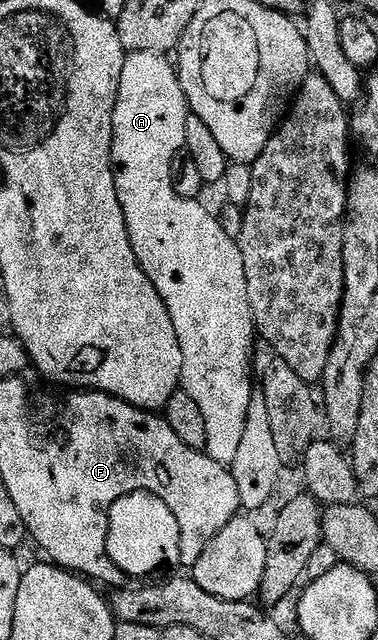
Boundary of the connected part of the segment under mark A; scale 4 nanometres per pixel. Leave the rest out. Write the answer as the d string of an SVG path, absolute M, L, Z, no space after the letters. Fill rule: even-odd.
M129 52L125 55L122 66L122 82L118 86L118 98L112 115L112 163L116 169L116 189L118 190L118 202L122 202L122 214L126 218L126 230L130 234L130 246L134 246L134 254L150 282L154 282L154 290L162 298L166 310L170 314L170 322L174 322L174 334L178 334L178 346L182 346L182 378L181 389L194 398L194 403L202 409L202 419L206 422L206 446L203 451L208 453L214 462L231 466L237 457L238 446L241 445L242 434L246 429L247 410L250 408L251 394L254 389L252 383L252 336L254 340L254 321L248 291L246 290L246 270L242 262L242 250L239 243L222 230L219 219L212 216L203 208L200 200L184 200L178 194L174 194L174 186L170 182L170 162L179 152L184 151L186 142L186 122L190 115L190 109L186 102L186 94L180 85L177 69L168 61L167 55L159 56L149 52Z

